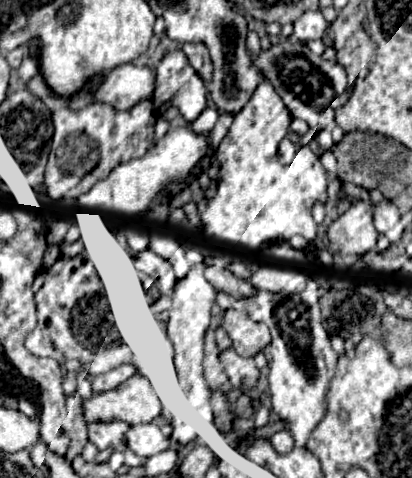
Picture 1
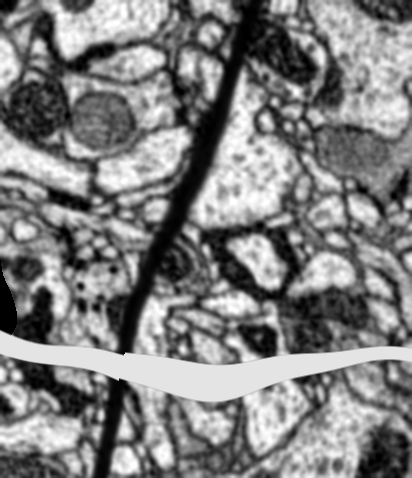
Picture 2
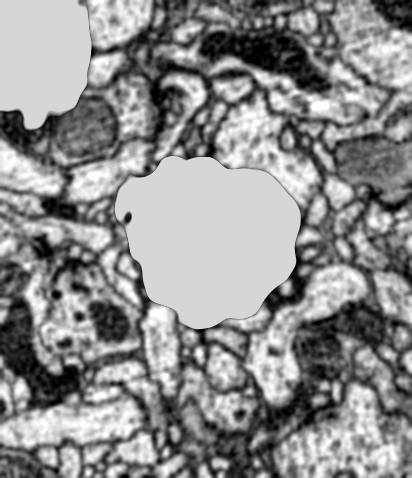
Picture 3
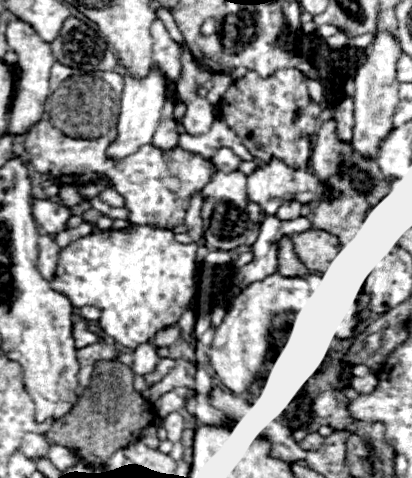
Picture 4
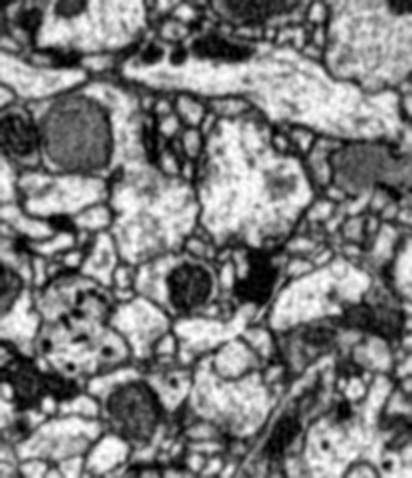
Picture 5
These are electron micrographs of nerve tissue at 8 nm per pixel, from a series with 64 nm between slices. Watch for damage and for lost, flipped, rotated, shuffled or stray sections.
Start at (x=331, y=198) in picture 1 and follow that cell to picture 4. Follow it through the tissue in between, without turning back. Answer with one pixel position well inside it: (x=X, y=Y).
(x=169, y=336)

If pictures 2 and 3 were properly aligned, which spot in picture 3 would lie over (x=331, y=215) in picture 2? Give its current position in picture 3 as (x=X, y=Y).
(x=347, y=225)

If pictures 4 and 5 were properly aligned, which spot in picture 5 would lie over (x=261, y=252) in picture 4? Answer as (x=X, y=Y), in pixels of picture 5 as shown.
(x=220, y=325)

